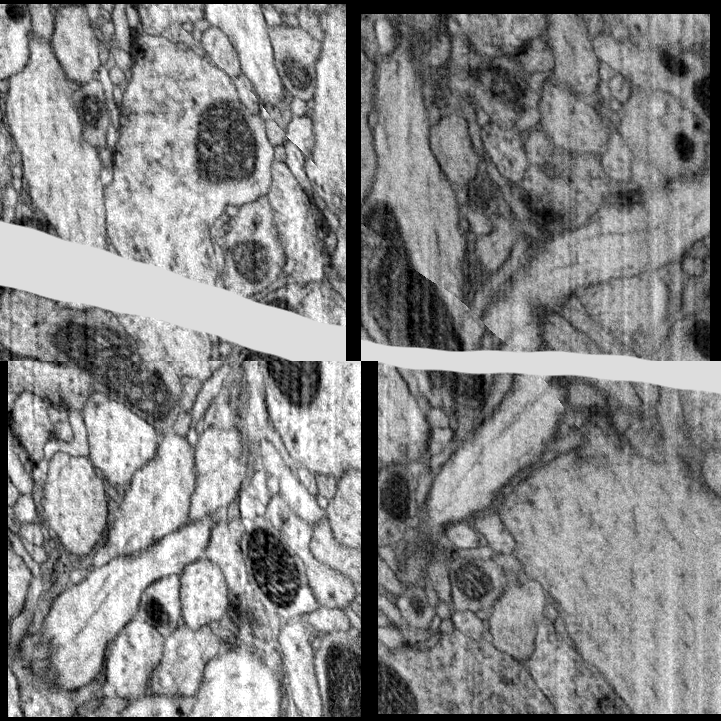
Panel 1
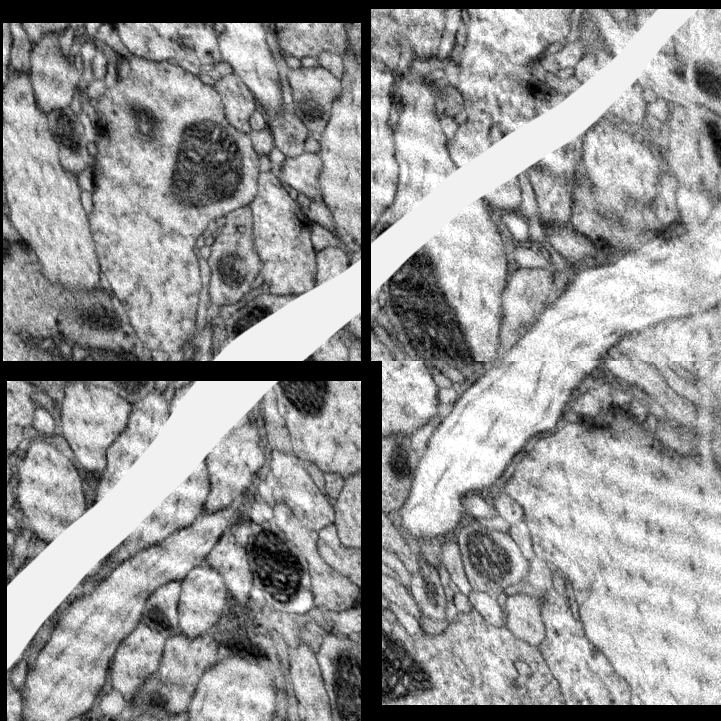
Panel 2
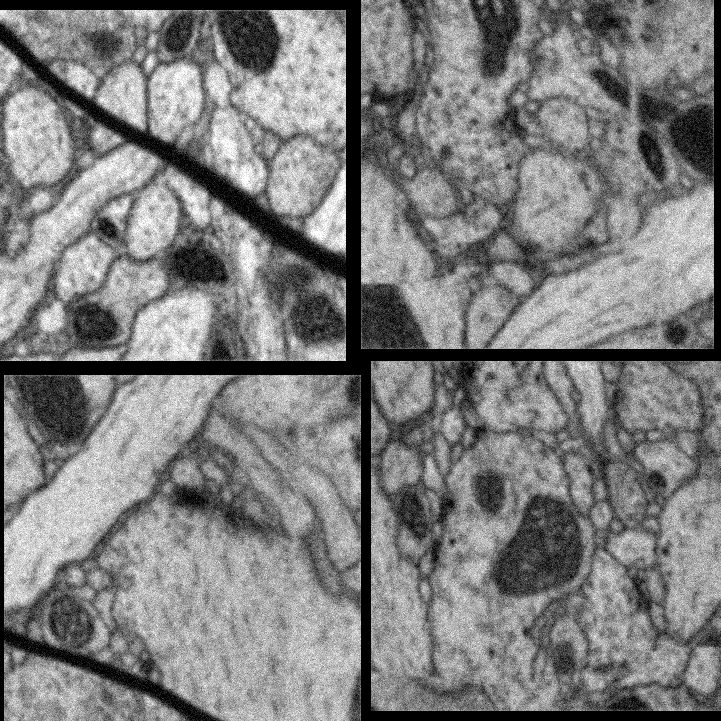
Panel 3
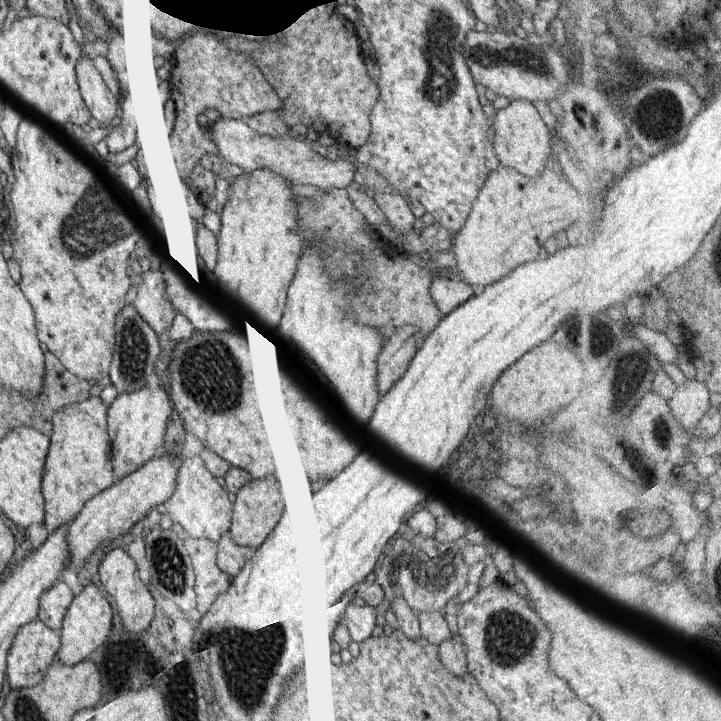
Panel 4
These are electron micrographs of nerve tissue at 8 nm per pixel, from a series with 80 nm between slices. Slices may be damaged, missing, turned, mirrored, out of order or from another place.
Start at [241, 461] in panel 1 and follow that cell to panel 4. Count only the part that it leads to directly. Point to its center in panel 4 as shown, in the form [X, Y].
[137, 423]

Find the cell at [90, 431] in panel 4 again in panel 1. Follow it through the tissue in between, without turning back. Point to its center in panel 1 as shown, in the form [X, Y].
[159, 501]

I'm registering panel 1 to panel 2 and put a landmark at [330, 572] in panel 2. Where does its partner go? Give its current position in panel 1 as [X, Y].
[322, 572]

